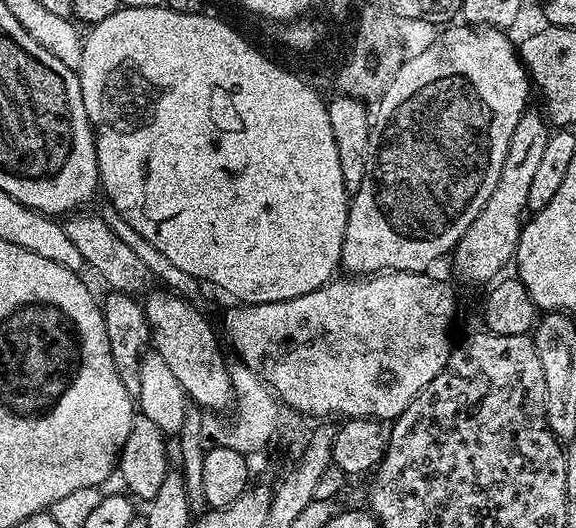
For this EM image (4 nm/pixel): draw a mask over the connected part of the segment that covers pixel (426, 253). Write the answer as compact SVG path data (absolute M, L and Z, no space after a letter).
M460 23L460 24L461 24L461 25L457 25L457 24L454 24L454 25L453 25L453 26L452 26L452 27L449 27L449 28L453 28L453 27L454 27L454 29L449 29L449 30L447 30L447 31L446 31L446 33L445 33L445 30L444 30L444 32L442 32L442 33L441 33L441 34L440 34L440 35L439 35L439 36L438 36L438 37L437 37L437 38L436 38L436 39L435 39L435 41L434 41L434 42L433 42L433 43L431 43L431 47L429 47L429 48L428 48L428 49L426 49L426 50L425 50L425 51L422 51L422 52L420 52L420 53L419 53L419 55L415 55L415 56L414 56L414 57L410 57L410 58L408 58L408 59L405 59L405 60L404 60L404 61L403 61L403 63L402 63L402 65L401 65L401 66L400 66L400 67L399 67L399 71L398 71L398 75L396 75L396 76L395 76L395 79L393 79L393 80L392 80L392 82L391 82L391 87L388 87L388 89L387 89L387 91L386 91L386 94L385 94L385 95L383 95L383 96L382 96L382 97L381 97L381 99L380 99L380 100L378 100L378 101L377 101L377 102L376 102L376 105L375 105L375 108L376 108L376 107L377 107L377 113L376 113L376 109L375 109L375 116L374 116L374 117L373 117L373 118L372 118L372 121L371 121L371 124L370 124L370 126L369 126L369 142L368 142L368 143L367 143L367 171L366 171L366 172L365 172L365 174L364 174L364 175L363 175L363 183L362 183L362 184L361 184L361 186L359 186L359 188L358 188L358 189L356 189L356 190L355 190L355 192L354 192L354 193L353 193L353 194L352 194L352 197L351 197L351 200L350 200L350 202L349 202L349 222L348 222L348 223L347 223L347 231L346 231L346 232L345 232L345 242L344 242L344 243L343 243L343 251L342 251L342 252L341 252L341 263L340 263L340 268L341 268L341 269L342 269L342 270L344 270L344 269L345 269L345 270L344 270L344 272L345 272L345 273L346 273L346 274L349 274L349 275L372 275L372 274L374 274L374 273L384 273L384 272L386 272L386 271L392 271L392 272L394 272L394 273L420 273L420 272L422 272L422 271L425 271L425 270L428 270L428 269L429 269L429 268L430 268L430 267L429 267L429 266L428 266L428 265L429 265L429 264L431 264L431 263L432 263L432 261L437 261L437 260L439 260L439 259L440 259L440 257L441 257L441 256L443 256L443 255L444 255L444 253L445 253L445 256L446 256L446 255L449 255L449 254L452 254L452 252L453 252L453 248L454 248L454 247L456 247L456 246L457 246L457 244L458 244L458 243L459 243L459 239L460 239L460 238L461 238L461 237L462 237L462 236L463 236L463 234L465 234L465 232L466 232L466 231L467 231L467 227L471 227L471 223L475 223L475 219L476 219L476 218L477 218L477 217L478 217L478 216L479 216L479 214L480 214L480 213L481 213L481 212L482 212L482 211L483 211L483 207L484 207L484 206L485 206L485 204L486 204L486 203L487 203L487 199L491 199L491 191L495 191L495 187L496 187L496 186L497 186L497 184L498 184L498 183L499 183L499 179L500 179L500 178L501 178L501 172L502 172L502 171L503 171L503 163L504 163L504 162L505 162L505 160L506 160L506 159L507 159L507 147L508 147L508 146L509 146L509 144L510 144L510 143L511 143L511 135L515 135L515 127L516 127L516 126L517 126L517 124L518 124L518 123L519 123L519 119L520 119L520 118L521 118L521 116L522 116L522 115L523 115L523 114L524 114L524 113L526 113L526 112L527 112L527 106L528 106L528 105L525 105L525 104L527 104L527 103L528 103L528 101L529 101L529 89L530 89L530 93L531 93L531 82L530 82L530 79L529 79L529 73L528 73L528 71L527 71L527 70L526 70L526 69L525 69L525 65L524 65L524 63L522 63L522 62L521 62L521 58L520 58L520 56L519 56L519 53L518 53L518 50L517 50L517 49L516 49L516 48L515 48L515 45L514 45L514 42L513 42L513 45L512 45L512 43L511 43L511 42L509 42L509 37L508 37L508 36L509 36L509 35L510 35L510 34L509 34L509 33L508 33L508 32L505 32L505 31L502 31L502 30L500 30L500 29L494 29L494 28L492 28L492 27L474 27L474 26L472 26L472 25L470 25L470 24L468 24L468 23Z

